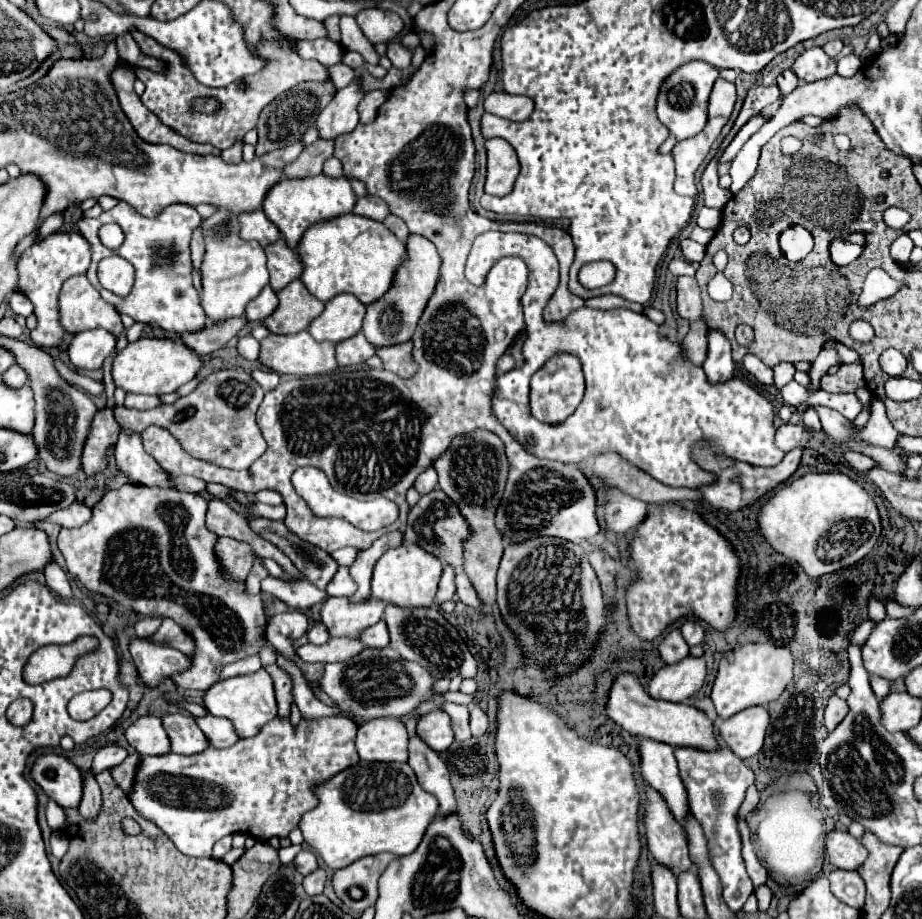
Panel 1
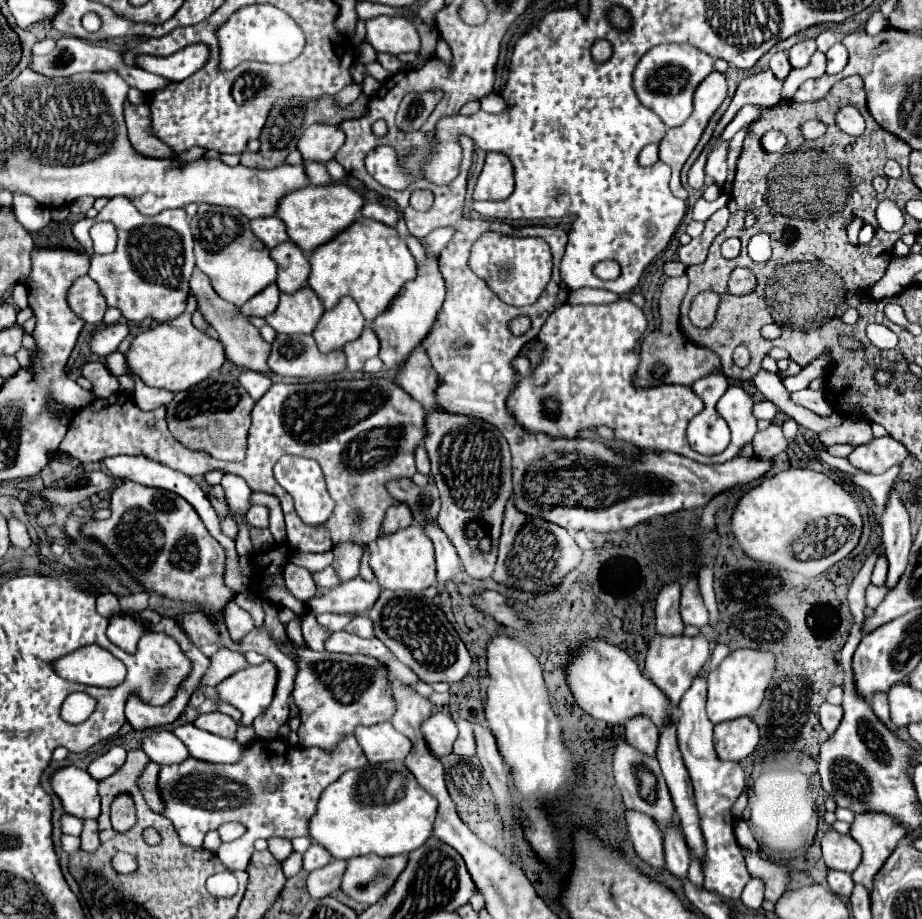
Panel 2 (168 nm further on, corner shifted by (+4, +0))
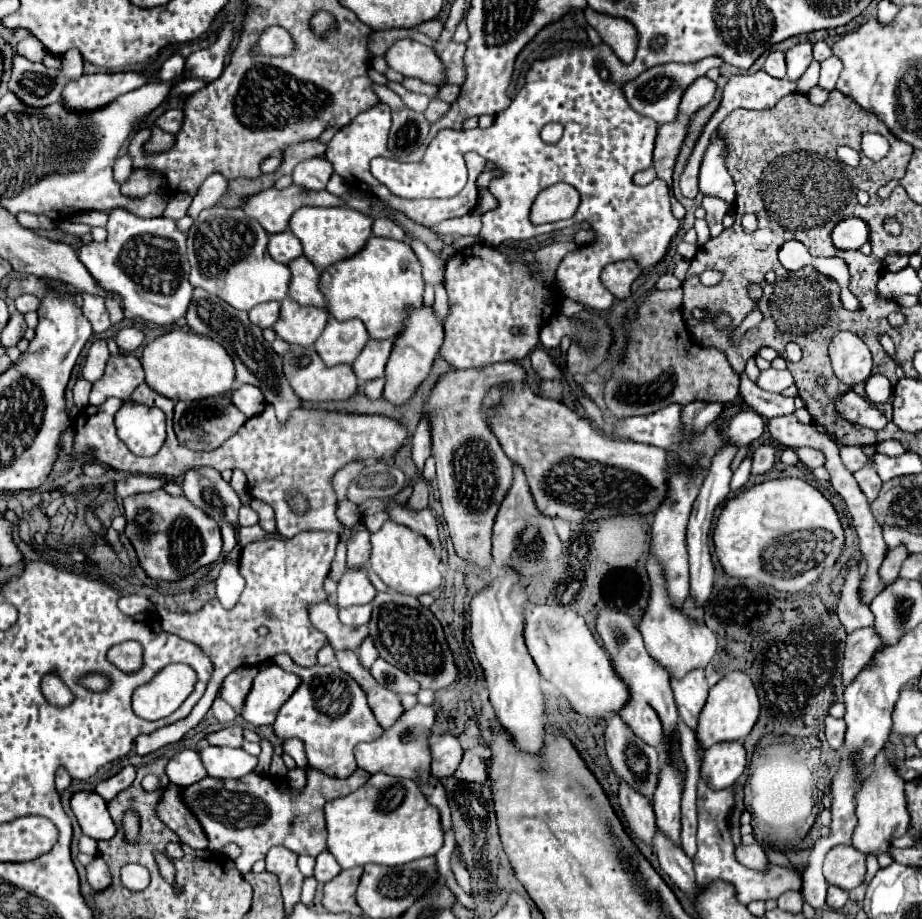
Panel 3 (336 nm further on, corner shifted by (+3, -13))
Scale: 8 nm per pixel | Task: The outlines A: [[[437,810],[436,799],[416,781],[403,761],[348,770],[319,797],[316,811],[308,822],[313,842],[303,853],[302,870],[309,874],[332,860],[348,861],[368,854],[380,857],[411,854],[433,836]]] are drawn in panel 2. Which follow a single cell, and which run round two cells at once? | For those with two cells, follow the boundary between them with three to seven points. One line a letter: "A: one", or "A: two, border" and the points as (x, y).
A: two, border (313, 842), (317, 842), (333, 859)

